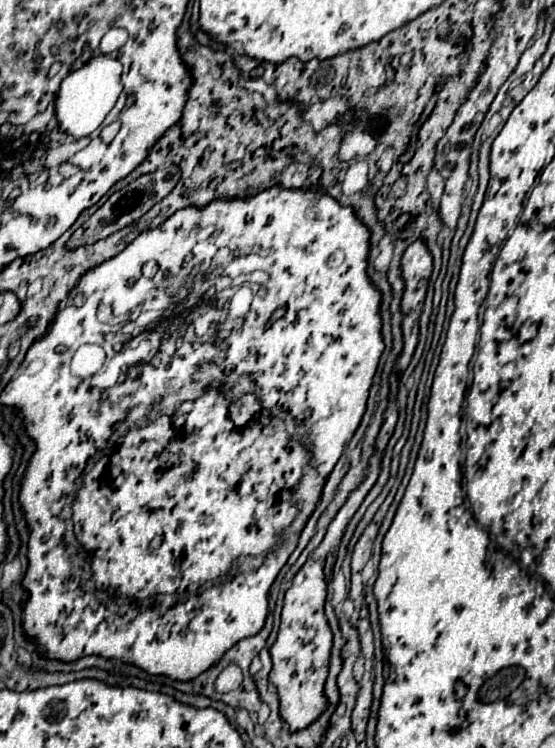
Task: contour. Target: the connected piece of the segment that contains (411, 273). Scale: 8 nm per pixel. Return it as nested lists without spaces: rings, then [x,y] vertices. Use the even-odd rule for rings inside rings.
[[[424,240],[412,242],[404,256],[402,256],[402,278],[406,284],[404,298],[402,298],[402,332],[404,332],[404,346],[410,346],[408,356],[412,356],[416,344],[418,344],[418,320],[422,314],[424,298],[428,280],[432,276],[432,254]]]

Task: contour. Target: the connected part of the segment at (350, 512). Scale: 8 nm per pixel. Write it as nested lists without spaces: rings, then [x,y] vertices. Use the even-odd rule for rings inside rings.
[[[398,388],[392,390],[390,402],[384,414],[384,424],[376,442],[374,456],[370,458],[368,474],[364,482],[350,494],[346,504],[338,510],[334,520],[328,526],[328,532],[320,545],[312,552],[310,560],[300,568],[300,572],[294,576],[292,586],[286,592],[284,598],[284,608],[282,608],[282,624],[280,632],[276,638],[276,644],[270,648],[270,656],[274,662],[274,668],[270,672],[270,682],[278,690],[278,700],[280,700],[280,716],[282,720],[290,726],[290,732],[298,732],[308,728],[312,722],[320,718],[320,714],[328,708],[328,698],[324,694],[324,684],[328,676],[328,666],[330,666],[330,652],[332,652],[332,630],[328,626],[328,620],[324,616],[324,602],[326,602],[326,574],[324,574],[324,564],[328,554],[339,546],[344,530],[370,492],[370,488],[376,484],[376,478],[380,474],[380,462],[384,456],[384,448],[394,432],[394,426],[398,422]]]

